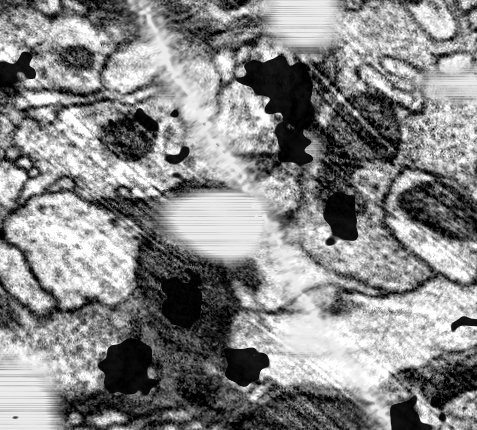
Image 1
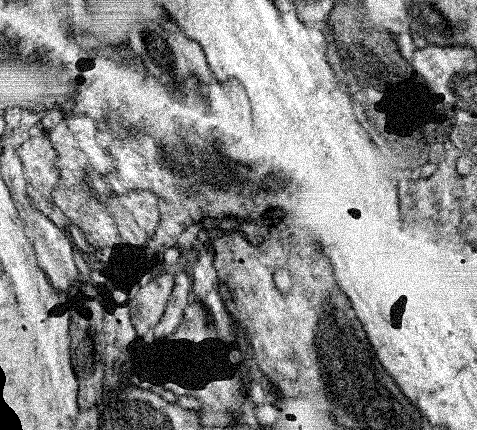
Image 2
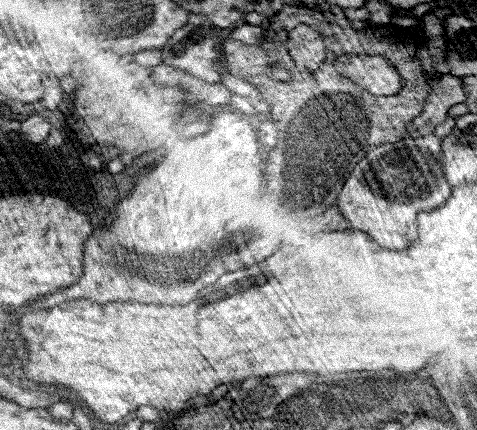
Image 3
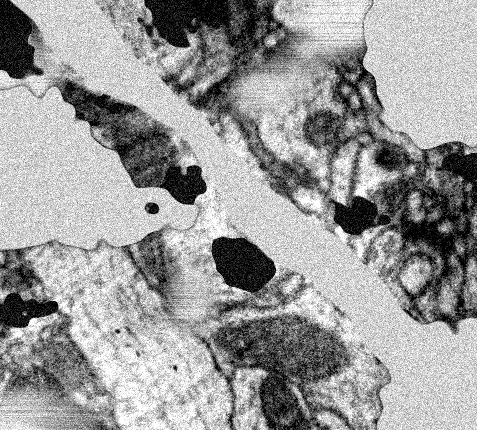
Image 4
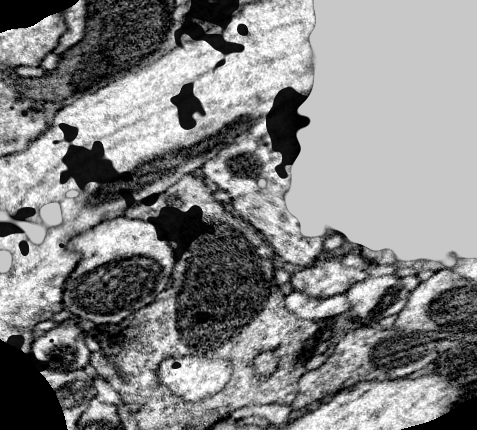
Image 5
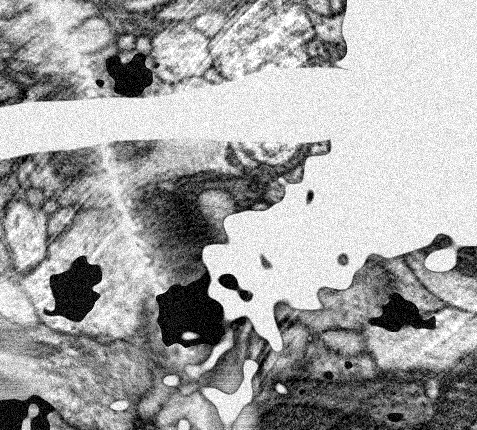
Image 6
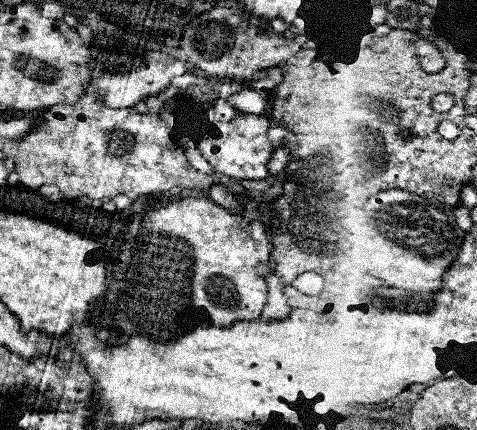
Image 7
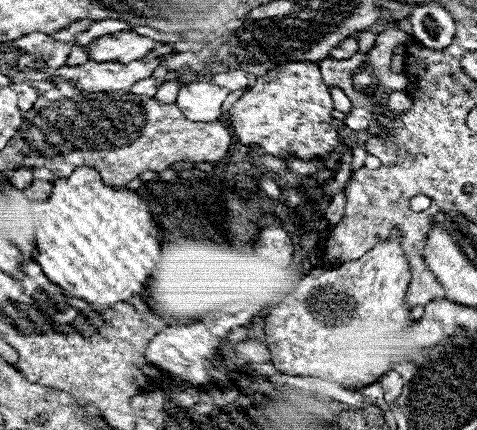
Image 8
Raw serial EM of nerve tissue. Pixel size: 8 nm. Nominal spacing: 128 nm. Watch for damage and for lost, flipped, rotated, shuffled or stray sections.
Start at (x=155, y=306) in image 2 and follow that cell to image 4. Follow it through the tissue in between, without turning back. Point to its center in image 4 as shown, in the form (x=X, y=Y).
(x=379, y=165)

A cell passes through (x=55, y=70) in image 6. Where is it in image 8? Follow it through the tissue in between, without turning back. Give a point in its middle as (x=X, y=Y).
(x=122, y=47)

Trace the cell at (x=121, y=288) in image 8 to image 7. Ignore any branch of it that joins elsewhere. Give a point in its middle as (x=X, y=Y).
(x=49, y=277)

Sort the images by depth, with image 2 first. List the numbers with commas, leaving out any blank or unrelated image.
2, 4, 3, 5, 7, 1, 6, 8

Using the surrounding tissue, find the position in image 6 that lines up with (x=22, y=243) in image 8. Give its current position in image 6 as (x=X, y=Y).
(x=25, y=289)

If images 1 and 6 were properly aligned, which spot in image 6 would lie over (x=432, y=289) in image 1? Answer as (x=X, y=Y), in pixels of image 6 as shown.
(x=429, y=311)

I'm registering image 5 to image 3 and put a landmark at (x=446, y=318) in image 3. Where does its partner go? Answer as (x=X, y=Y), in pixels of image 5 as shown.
(x=40, y=169)

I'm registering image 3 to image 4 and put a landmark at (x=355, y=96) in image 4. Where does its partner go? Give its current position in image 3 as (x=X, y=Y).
(x=127, y=57)

